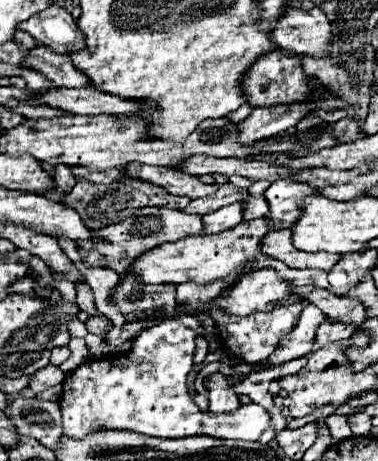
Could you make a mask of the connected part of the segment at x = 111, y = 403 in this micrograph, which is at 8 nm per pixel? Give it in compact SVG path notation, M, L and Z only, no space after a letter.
M177 319L159 321L151 329L145 329L137 339L129 353L125 355L109 355L103 359L89 359L79 365L71 375L63 381L63 395L59 399L59 407L63 413L63 433L67 437L83 439L87 433L95 429L117 429L117 431L133 431L149 437L161 439L179 439L189 435L209 435L217 439L245 439L245 441L259 441L263 431L269 427L269 413L257 405L241 405L235 413L211 413L201 411L187 391L187 375L193 367L193 353L195 353L195 331L181 325Z

